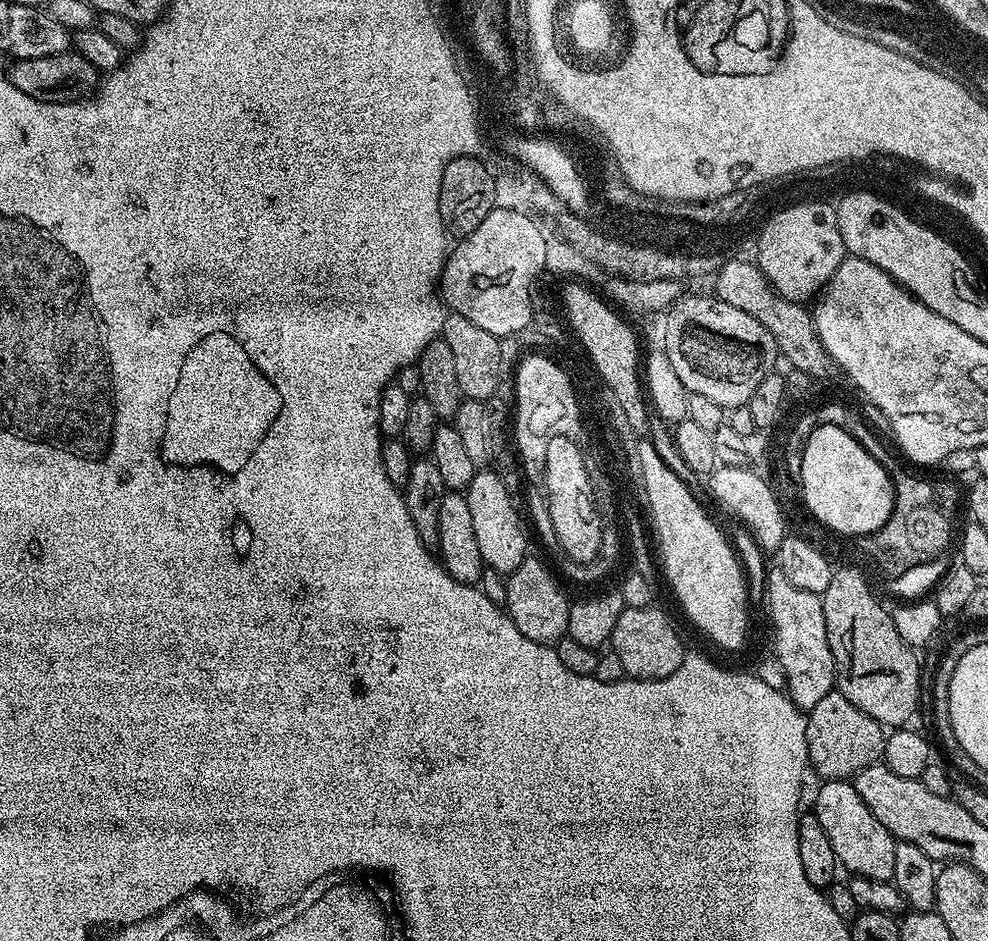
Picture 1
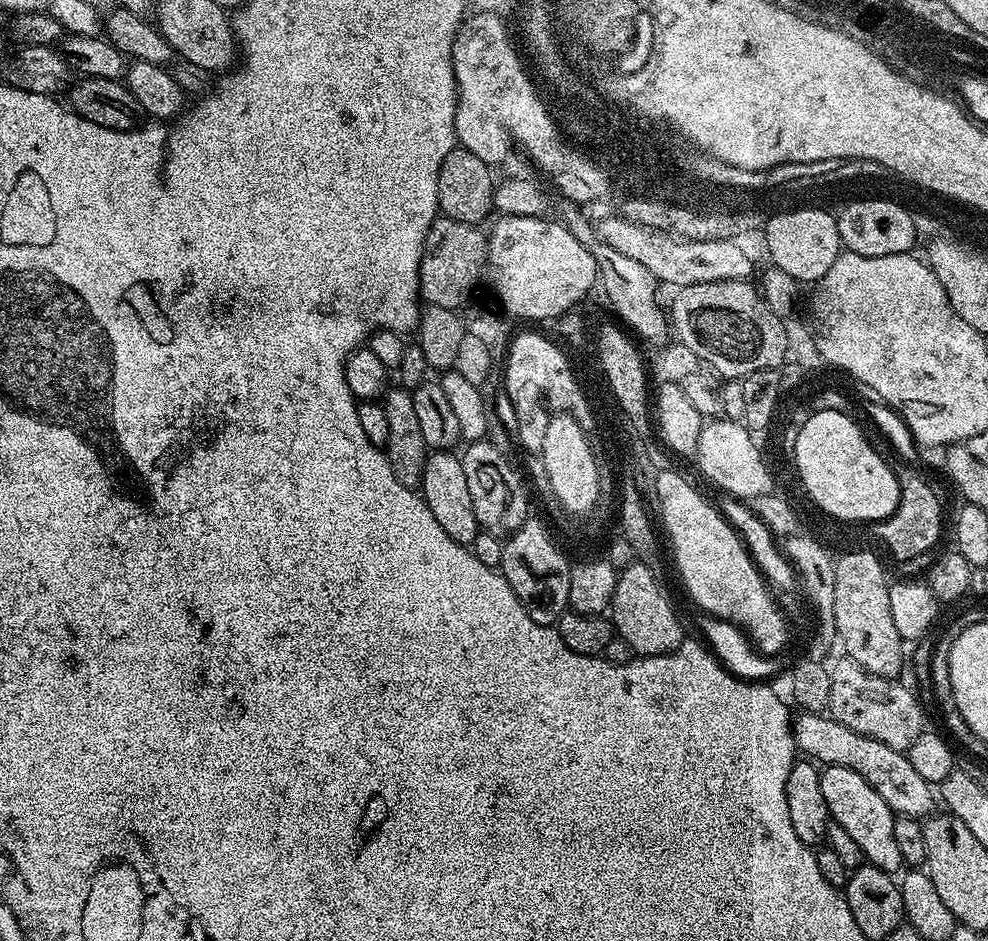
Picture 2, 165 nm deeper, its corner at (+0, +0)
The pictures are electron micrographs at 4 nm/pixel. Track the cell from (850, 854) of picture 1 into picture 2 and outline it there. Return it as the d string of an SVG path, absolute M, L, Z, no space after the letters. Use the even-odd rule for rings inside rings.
M827 765L820 773L820 781L831 821L842 826L854 838L865 861L884 872L899 873L904 859L902 850L898 850L898 842L894 838L896 816L890 810L890 806L882 802L878 790L874 790L874 786L870 786L870 782L862 778L862 774L846 770L846 766Z

